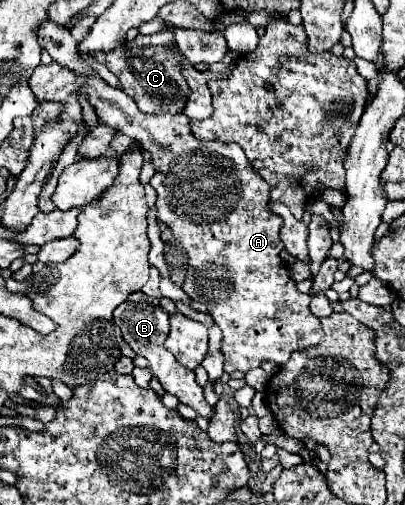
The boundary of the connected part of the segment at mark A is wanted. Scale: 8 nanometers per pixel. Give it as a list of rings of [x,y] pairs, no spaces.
[[[44,21],[38,29],[38,37],[40,37],[40,45],[52,55],[54,61],[72,69],[74,73],[90,75],[86,87],[82,87],[82,93],[88,93],[98,119],[114,129],[120,129],[124,135],[138,139],[142,149],[152,153],[156,173],[150,179],[150,185],[158,193],[158,201],[156,201],[158,219],[172,229],[174,237],[178,239],[178,243],[182,243],[188,255],[188,273],[182,289],[194,299],[194,309],[212,315],[216,325],[224,333],[222,339],[224,371],[248,373],[254,367],[262,367],[262,363],[266,361],[272,361],[280,367],[284,365],[284,361],[288,361],[288,357],[296,349],[308,349],[318,345],[324,333],[320,327],[320,319],[308,307],[310,295],[304,295],[296,289],[296,283],[290,279],[288,269],[280,259],[280,251],[284,249],[280,241],[282,221],[280,217],[276,217],[276,213],[268,209],[270,187],[252,169],[240,145],[196,139],[190,121],[188,117],[184,117],[184,113],[180,115],[142,113],[124,91],[106,85],[100,77],[96,77],[96,73],[92,73],[92,69],[78,55],[76,39],[54,21]]]

